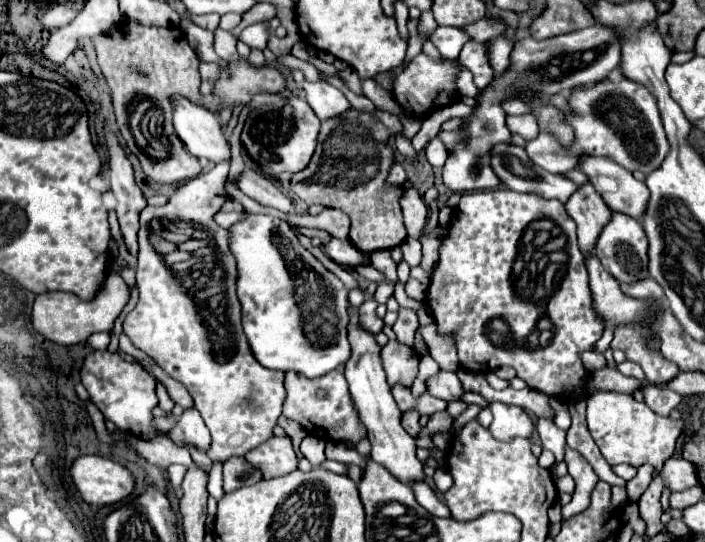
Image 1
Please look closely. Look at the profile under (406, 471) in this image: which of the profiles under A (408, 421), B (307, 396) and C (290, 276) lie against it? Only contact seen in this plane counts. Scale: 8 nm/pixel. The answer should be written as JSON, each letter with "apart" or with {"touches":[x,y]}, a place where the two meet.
{"A":{"touches":[403,427]},"B":{"touches":[353,404]},"C":{"touches":[347,334]}}

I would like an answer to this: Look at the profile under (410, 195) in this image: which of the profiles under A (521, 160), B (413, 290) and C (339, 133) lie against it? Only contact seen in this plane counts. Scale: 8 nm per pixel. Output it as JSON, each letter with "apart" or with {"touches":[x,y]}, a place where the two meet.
{"A":"apart","B":"apart","C":{"touches":[402,211]}}

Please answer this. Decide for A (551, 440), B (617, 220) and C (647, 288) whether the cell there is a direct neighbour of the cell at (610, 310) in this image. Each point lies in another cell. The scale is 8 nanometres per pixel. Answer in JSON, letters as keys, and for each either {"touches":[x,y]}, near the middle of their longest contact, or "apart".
{"A":"apart","B":{"touches":[606,268]},"C":{"touches":[628,295]}}

